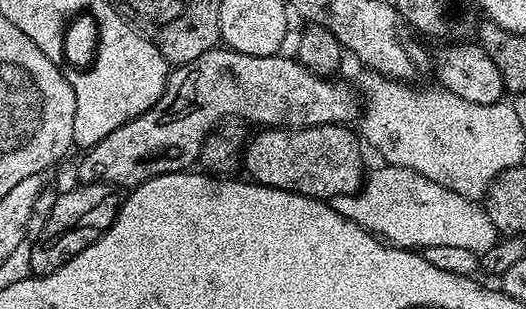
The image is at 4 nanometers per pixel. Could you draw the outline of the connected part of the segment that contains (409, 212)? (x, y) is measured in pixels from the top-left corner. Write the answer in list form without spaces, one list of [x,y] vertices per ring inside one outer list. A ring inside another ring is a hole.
[[[387,164],[380,166],[379,170],[374,170],[371,174],[369,171],[358,193],[333,198],[332,205],[337,214],[352,220],[356,225],[364,227],[387,243],[403,248],[425,248],[436,244],[449,244],[455,248],[468,248],[474,254],[481,255],[482,251],[498,245],[500,241],[498,229],[477,201],[470,201],[446,187],[441,187],[440,184],[433,183],[427,177],[403,167]]]

